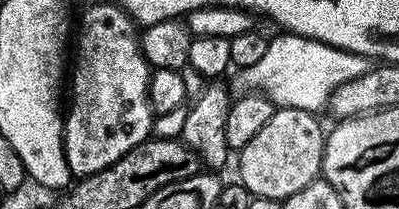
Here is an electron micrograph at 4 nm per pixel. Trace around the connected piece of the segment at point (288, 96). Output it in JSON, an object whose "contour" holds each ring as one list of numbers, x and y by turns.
{"contour":[[279,33,279,36,268,42,261,61,249,68,236,70,235,87,239,93,262,93,275,104,276,108,292,107,312,113,322,112,327,106,333,89,361,77,369,66,365,55,353,51,337,49,325,45,314,37,301,37,290,33]]}

